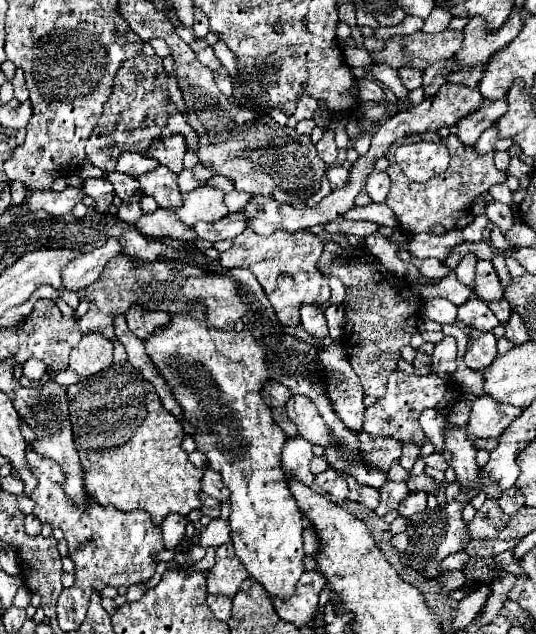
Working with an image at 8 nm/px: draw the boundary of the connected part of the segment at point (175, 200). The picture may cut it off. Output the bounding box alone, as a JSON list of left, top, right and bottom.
[138,167,182,209]

